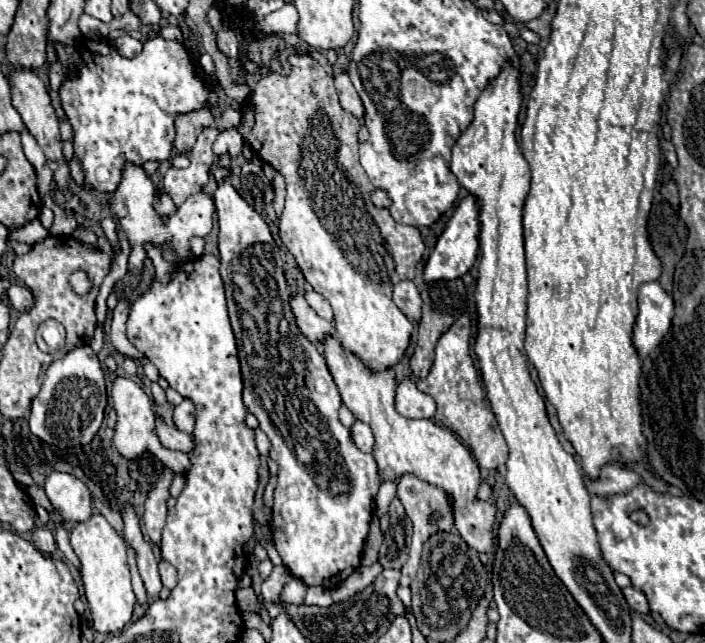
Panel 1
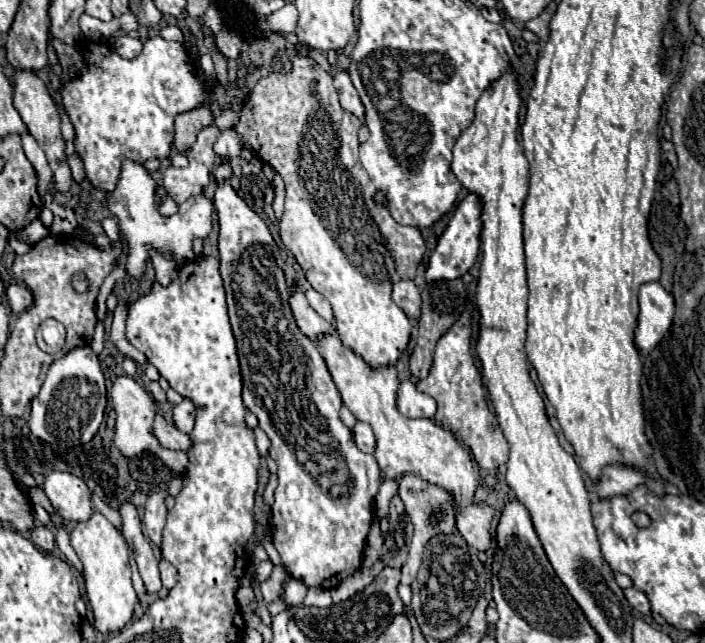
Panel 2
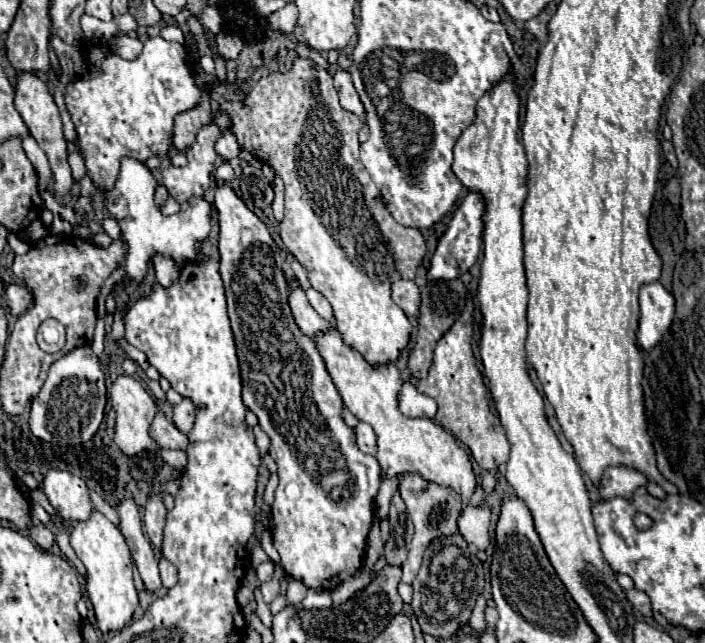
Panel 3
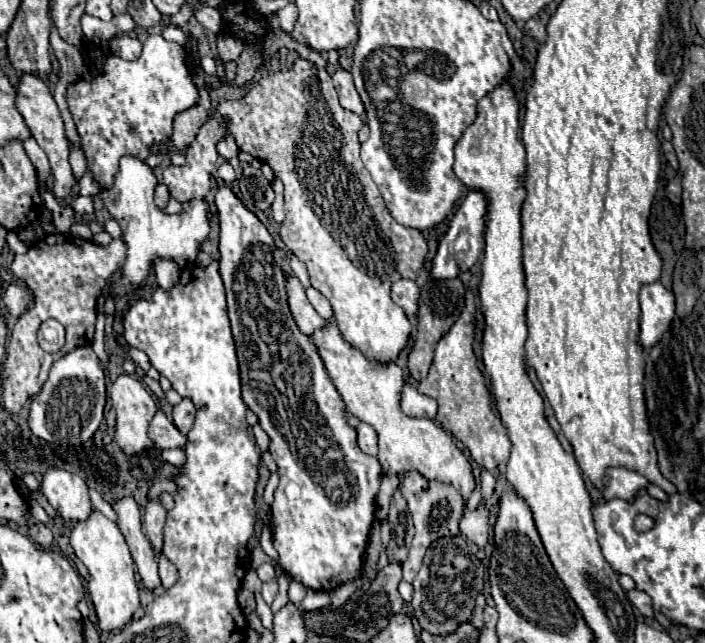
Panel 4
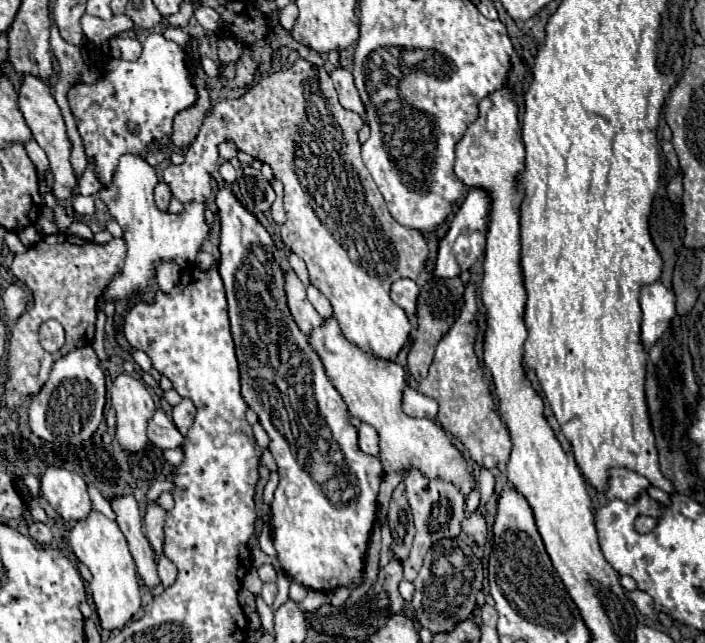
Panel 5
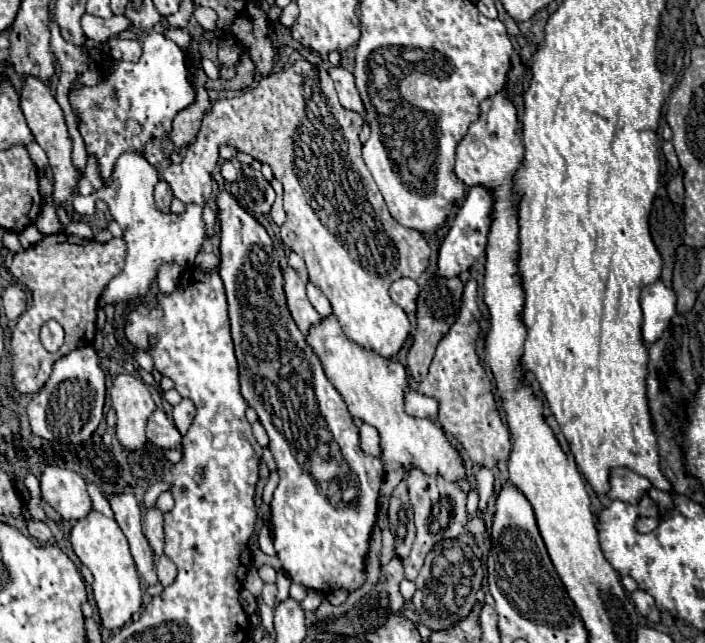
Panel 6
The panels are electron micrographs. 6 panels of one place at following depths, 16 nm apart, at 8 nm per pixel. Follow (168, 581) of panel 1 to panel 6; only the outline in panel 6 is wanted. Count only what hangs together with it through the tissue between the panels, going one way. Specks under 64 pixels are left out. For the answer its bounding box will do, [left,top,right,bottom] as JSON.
[156,554,176,586]

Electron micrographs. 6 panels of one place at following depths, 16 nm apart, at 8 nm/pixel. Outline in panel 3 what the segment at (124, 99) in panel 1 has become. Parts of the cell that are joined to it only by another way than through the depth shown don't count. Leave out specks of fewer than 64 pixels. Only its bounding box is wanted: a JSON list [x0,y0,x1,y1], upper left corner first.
[66,36,200,190]

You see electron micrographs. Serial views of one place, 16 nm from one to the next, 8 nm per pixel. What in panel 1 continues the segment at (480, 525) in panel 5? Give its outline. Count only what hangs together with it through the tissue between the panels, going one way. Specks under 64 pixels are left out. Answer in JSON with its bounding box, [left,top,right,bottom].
[322,336,496,552]

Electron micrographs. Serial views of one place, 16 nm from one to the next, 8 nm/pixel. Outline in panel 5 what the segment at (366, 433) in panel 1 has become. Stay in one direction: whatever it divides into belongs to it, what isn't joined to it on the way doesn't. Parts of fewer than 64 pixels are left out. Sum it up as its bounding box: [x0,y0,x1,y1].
[358,426,378,456]

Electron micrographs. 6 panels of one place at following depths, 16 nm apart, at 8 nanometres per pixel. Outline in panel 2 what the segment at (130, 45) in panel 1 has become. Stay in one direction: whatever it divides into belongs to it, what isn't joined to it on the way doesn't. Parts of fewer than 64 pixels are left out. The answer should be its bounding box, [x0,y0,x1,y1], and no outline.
[112,36,142,58]

